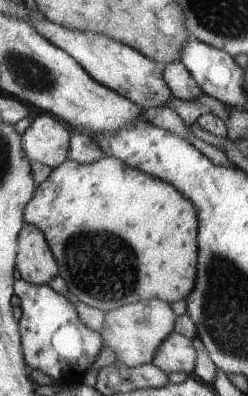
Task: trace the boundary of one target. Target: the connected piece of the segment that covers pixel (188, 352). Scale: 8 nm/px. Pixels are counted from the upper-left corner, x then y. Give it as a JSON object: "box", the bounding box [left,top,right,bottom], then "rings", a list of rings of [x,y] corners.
{"box":[151,333,196,376],"rings":[[[170,333],[158,346],[151,363],[167,375],[171,372],[185,372],[192,376],[196,364],[192,339],[180,333]]]}

